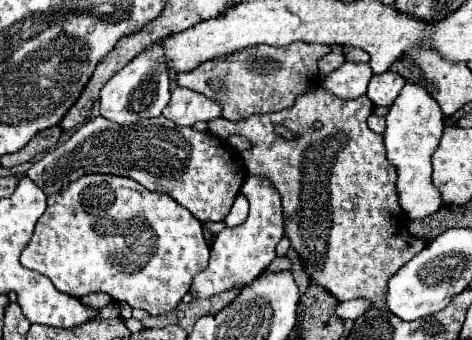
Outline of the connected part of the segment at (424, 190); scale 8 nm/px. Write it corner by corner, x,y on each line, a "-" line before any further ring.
405,84
401,94
397,96
397,102
389,108
385,120
387,128
383,138
387,160
395,166
399,176
397,178
399,204
409,218
425,218
443,206
439,190
431,184
431,156
441,142
443,112
435,102
435,98
429,96
429,92
413,90
413,84

